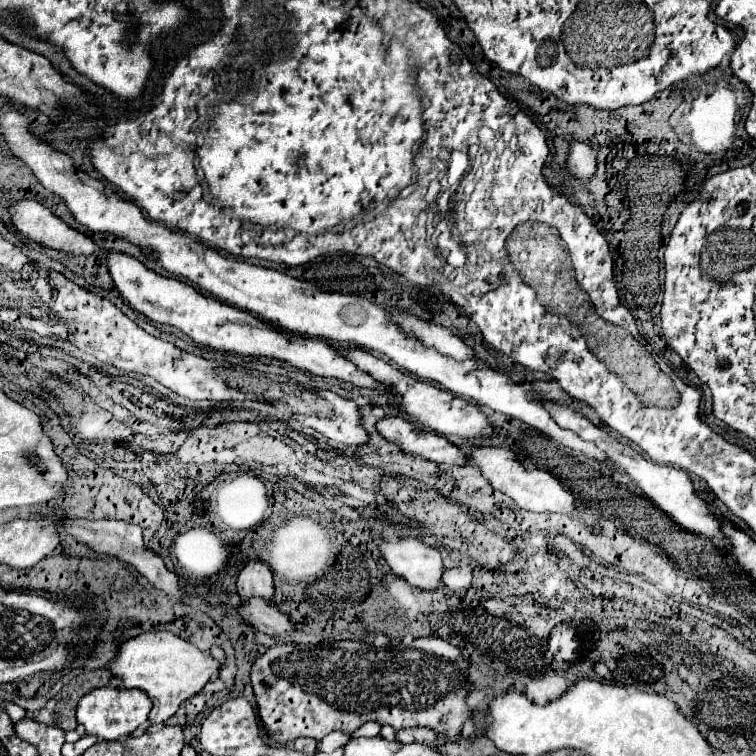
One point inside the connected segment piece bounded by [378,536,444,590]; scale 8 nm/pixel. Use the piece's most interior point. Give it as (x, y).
(409, 554)

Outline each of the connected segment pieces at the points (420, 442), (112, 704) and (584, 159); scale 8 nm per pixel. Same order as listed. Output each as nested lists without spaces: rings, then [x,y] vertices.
[[[404,418],[380,420],[376,428],[382,436],[396,442],[406,454],[418,454],[432,462],[444,462],[452,466],[470,464],[468,456],[458,446],[454,446],[450,440],[446,440],[444,436],[432,430],[422,430]]]
[[[102,686],[78,702],[78,724],[86,728],[86,734],[92,734],[100,740],[120,740],[124,736],[130,736],[138,726],[142,726],[148,720],[148,712],[152,710],[152,702],[144,692],[140,690],[122,690],[122,688],[112,688],[112,686]]]
[[[574,142],[570,146],[570,158],[568,158],[568,172],[576,178],[590,178],[596,172],[596,158],[592,154],[592,148],[588,144]]]

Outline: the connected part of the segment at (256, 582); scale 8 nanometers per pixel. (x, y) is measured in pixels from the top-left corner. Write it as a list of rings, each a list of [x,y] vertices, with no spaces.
[[[248,560],[238,574],[238,594],[242,598],[252,598],[252,596],[272,598],[274,584],[270,568],[260,560]]]

